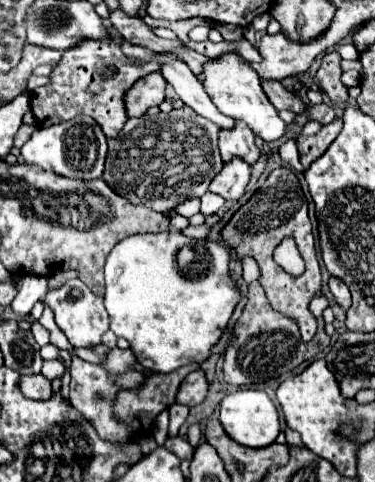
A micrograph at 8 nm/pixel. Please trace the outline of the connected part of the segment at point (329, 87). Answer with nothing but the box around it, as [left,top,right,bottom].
[316,51,348,103]

